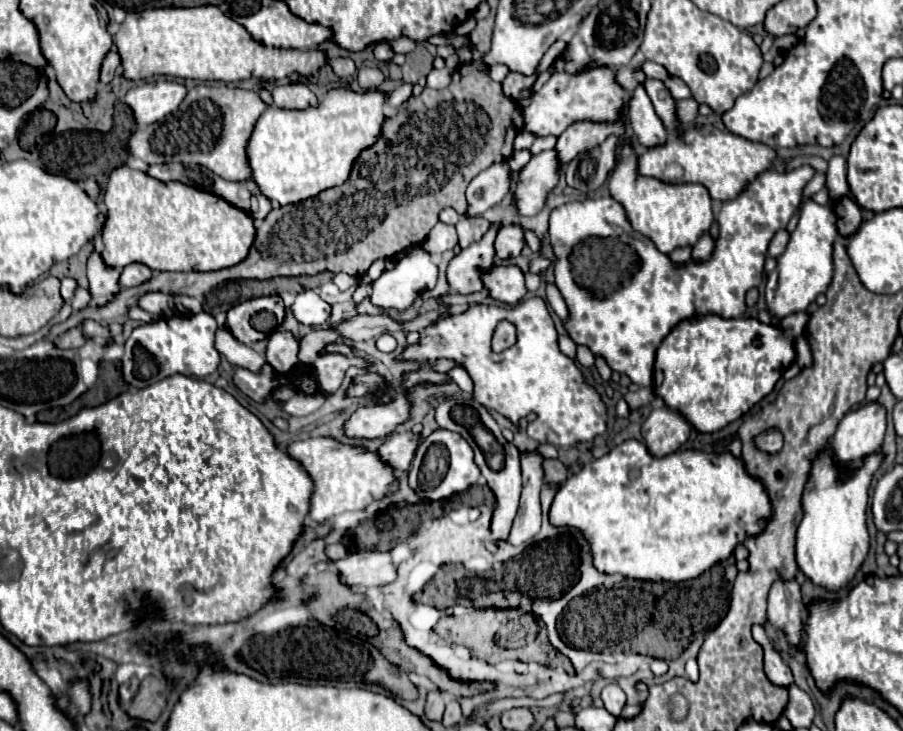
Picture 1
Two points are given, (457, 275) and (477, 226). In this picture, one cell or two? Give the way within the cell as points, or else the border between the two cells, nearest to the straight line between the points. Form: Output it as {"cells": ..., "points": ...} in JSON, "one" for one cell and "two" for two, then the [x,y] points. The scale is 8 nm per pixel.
{"cells":"two","points":[[460,249],[467,248],[473,242],[480,240],[492,226],[492,223]]}

